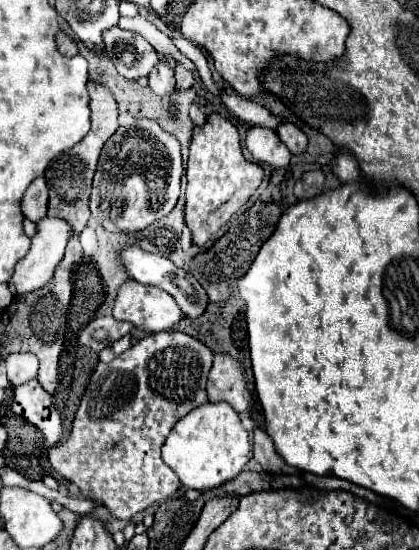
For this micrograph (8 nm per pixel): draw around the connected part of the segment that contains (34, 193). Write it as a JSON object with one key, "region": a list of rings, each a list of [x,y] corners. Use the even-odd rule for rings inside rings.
{"region":[[[40,176],[24,192],[22,212],[28,220],[40,222],[42,218],[46,218],[46,210],[48,210],[48,188],[46,188],[44,178]]]}

